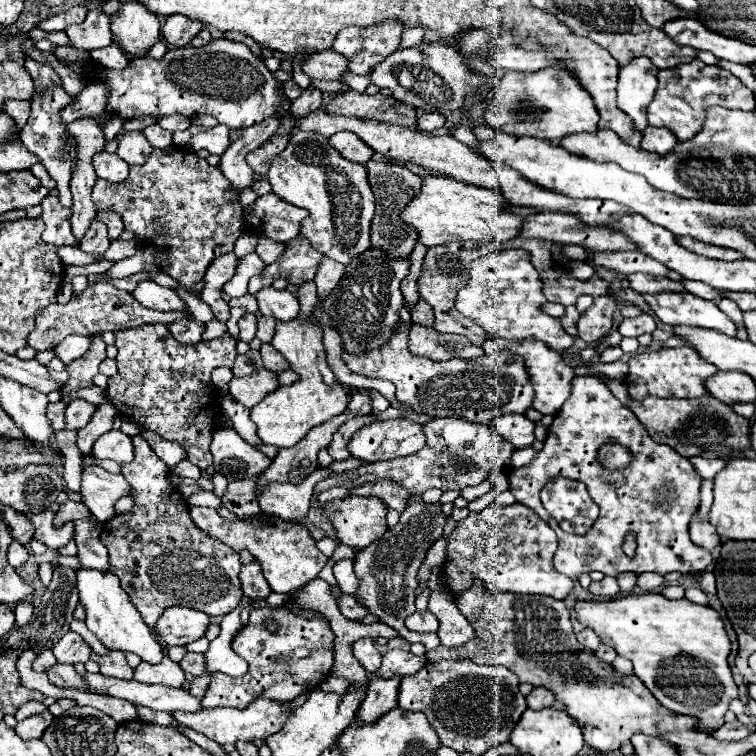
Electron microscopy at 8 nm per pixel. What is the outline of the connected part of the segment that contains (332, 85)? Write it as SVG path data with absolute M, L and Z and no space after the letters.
M311 80L313 86L317 86L317 90L323 90L323 92L345 92L347 88L339 82L325 82L325 80Z

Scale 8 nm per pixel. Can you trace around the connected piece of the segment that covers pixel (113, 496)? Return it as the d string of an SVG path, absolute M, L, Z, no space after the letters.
M99 466L83 470L81 496L99 522L111 520L115 514L113 512L115 502L129 494L131 494L131 486L121 474L109 474Z

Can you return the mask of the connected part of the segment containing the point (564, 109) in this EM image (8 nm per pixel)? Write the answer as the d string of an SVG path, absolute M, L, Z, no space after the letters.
M555 60L535 72L507 70L497 86L497 110L487 112L487 124L499 132L549 142L559 142L563 136L575 132L597 132L597 122L599 110L591 94L563 60Z

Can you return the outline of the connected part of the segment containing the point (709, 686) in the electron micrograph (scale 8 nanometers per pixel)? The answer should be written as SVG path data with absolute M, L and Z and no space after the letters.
M639 594L639 596L617 596L608 601L575 600L573 612L577 620L597 632L603 644L615 648L617 656L633 662L635 676L651 690L651 694L671 712L687 714L699 720L701 732L713 732L723 726L723 716L729 710L731 700L737 698L737 684L733 682L727 656L731 652L731 642L727 638L723 620L711 606L693 604L687 598L669 600L663 594Z

